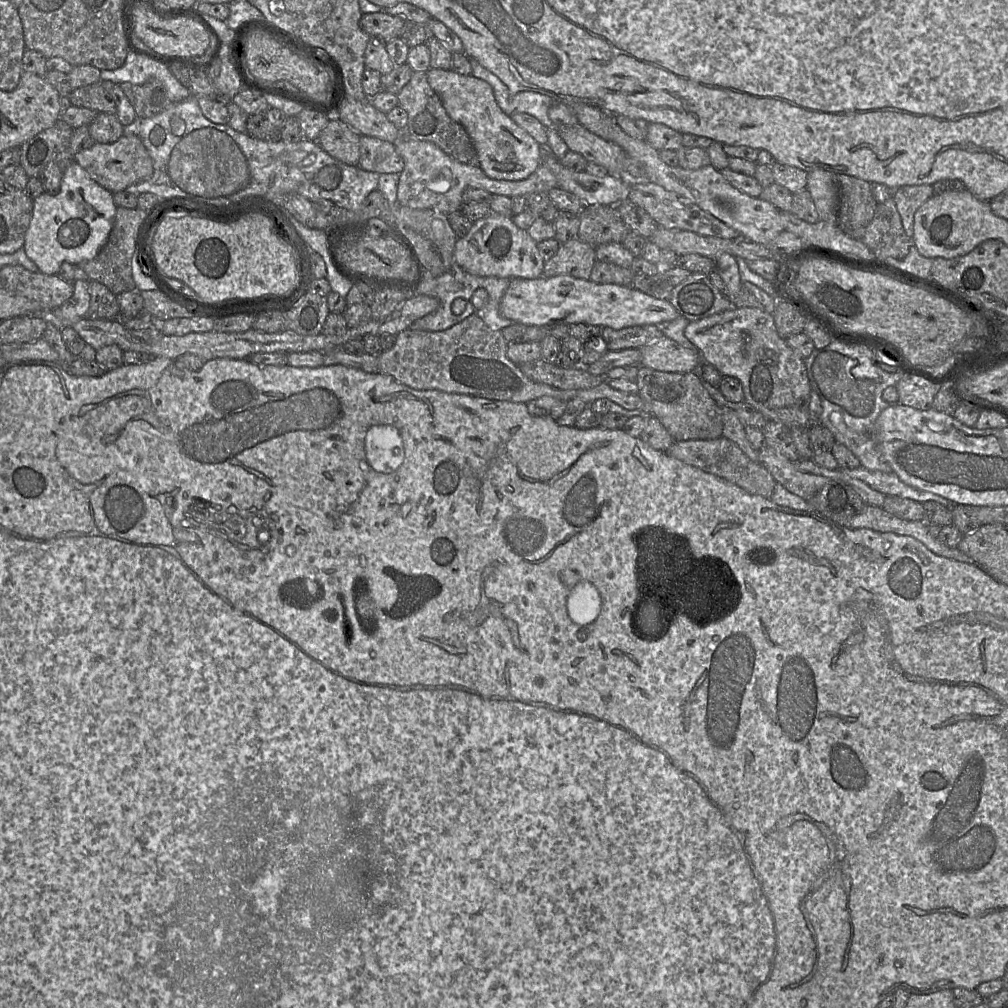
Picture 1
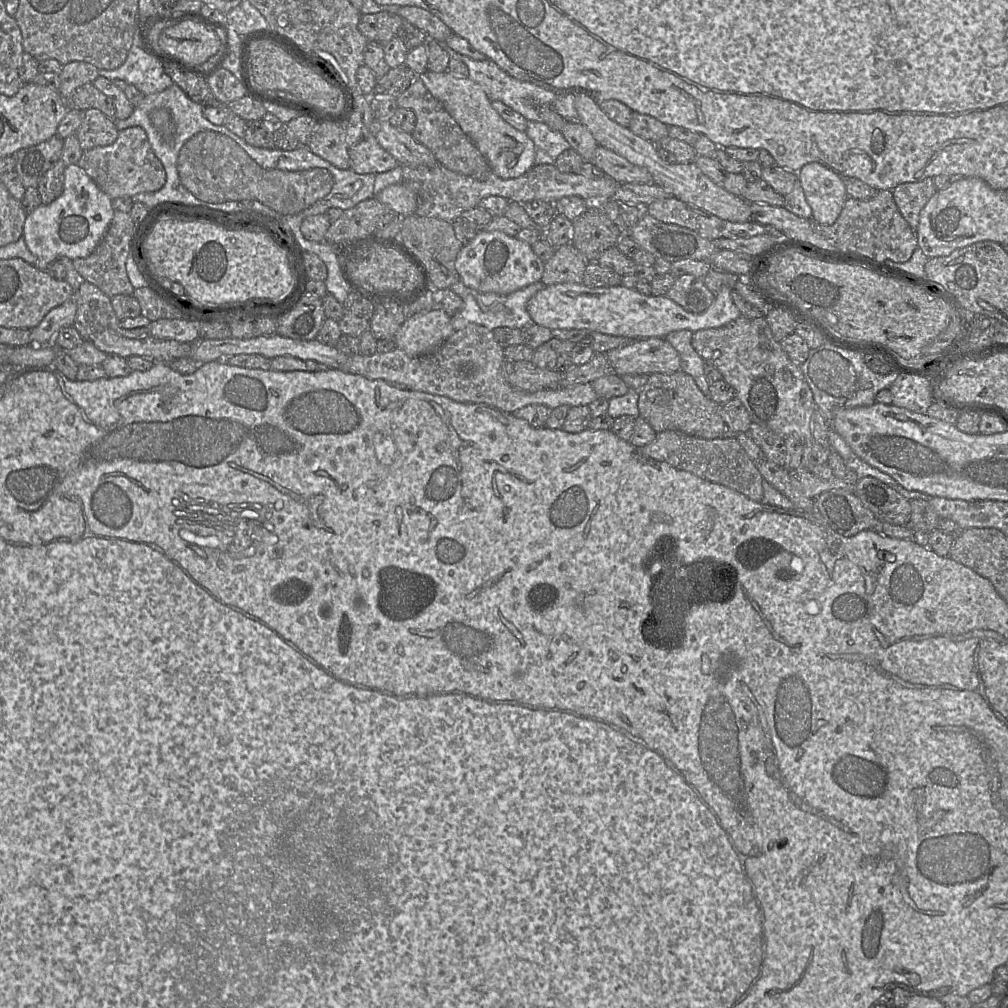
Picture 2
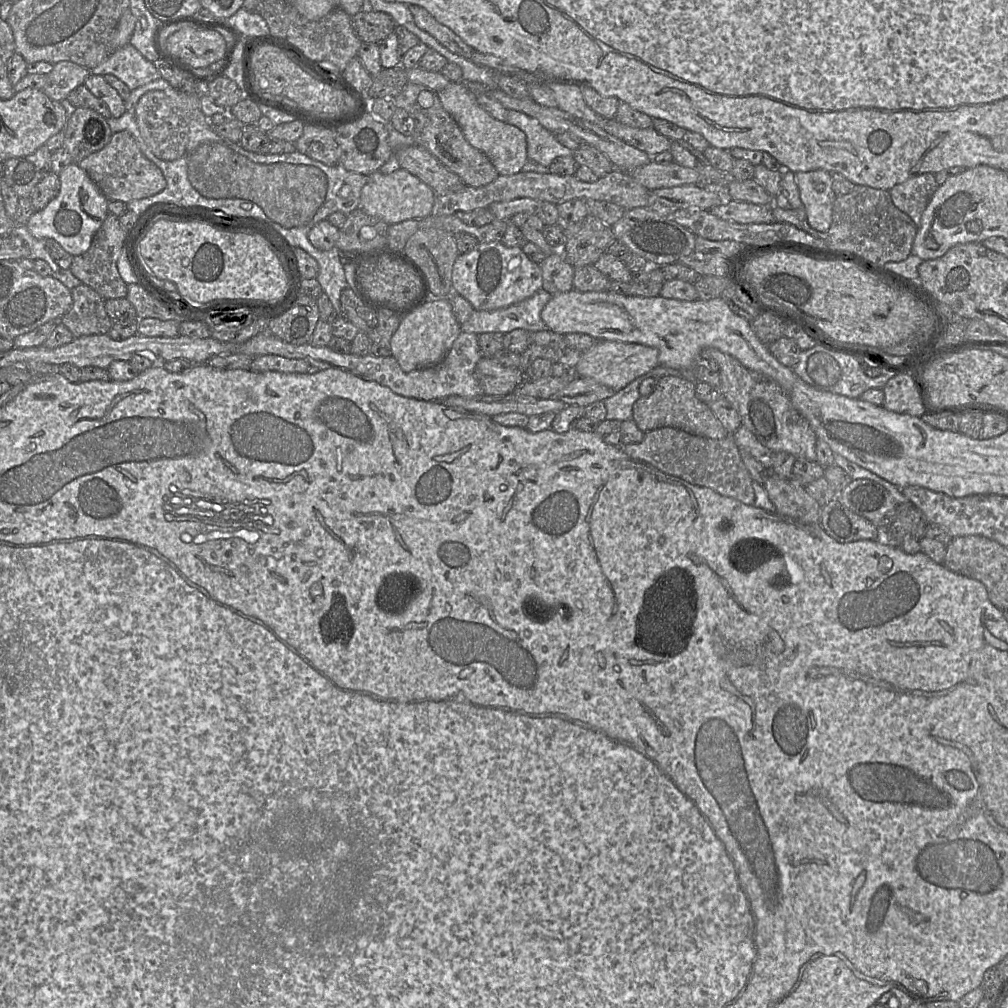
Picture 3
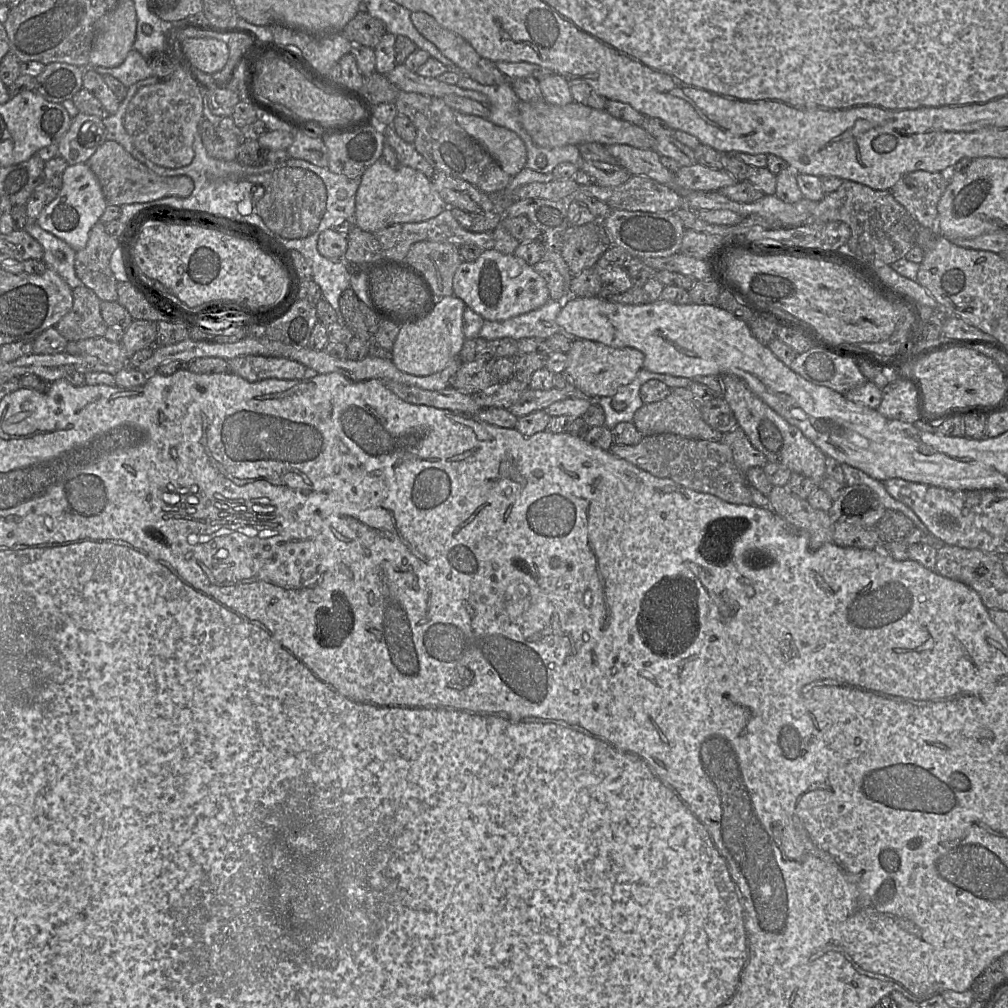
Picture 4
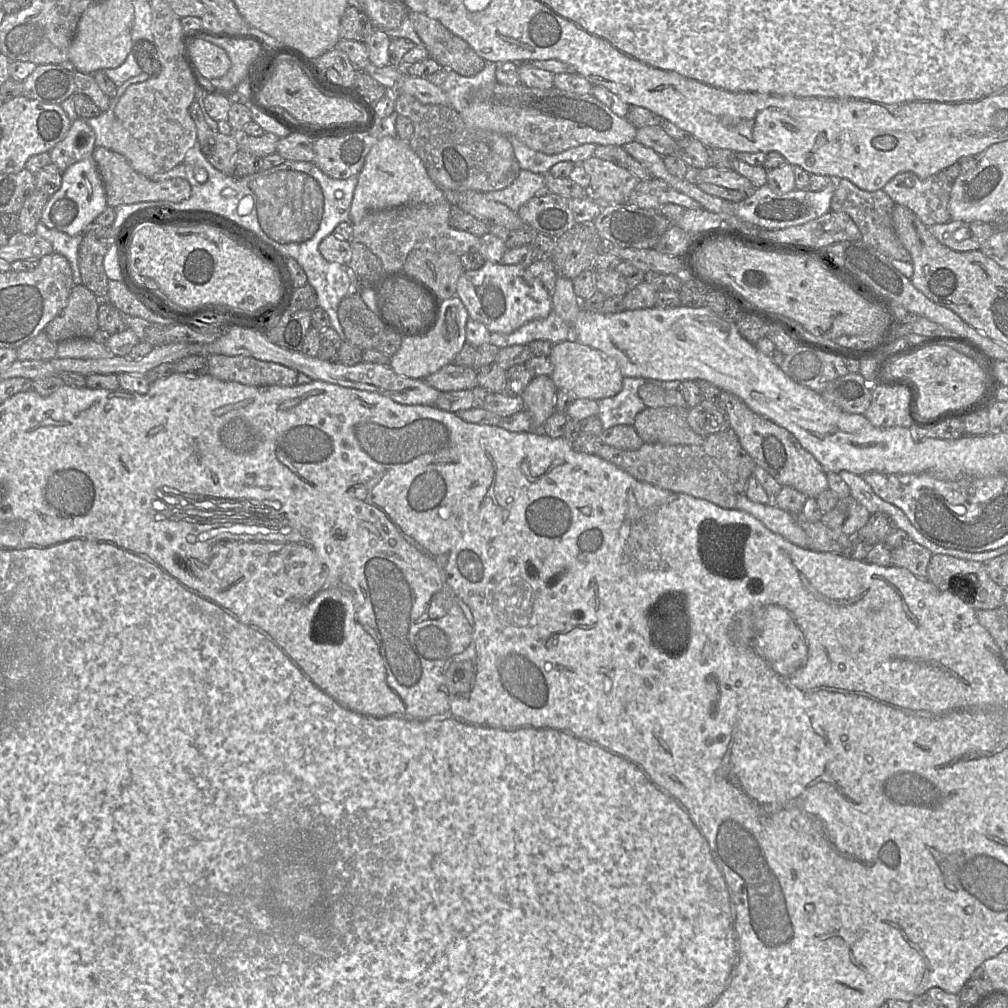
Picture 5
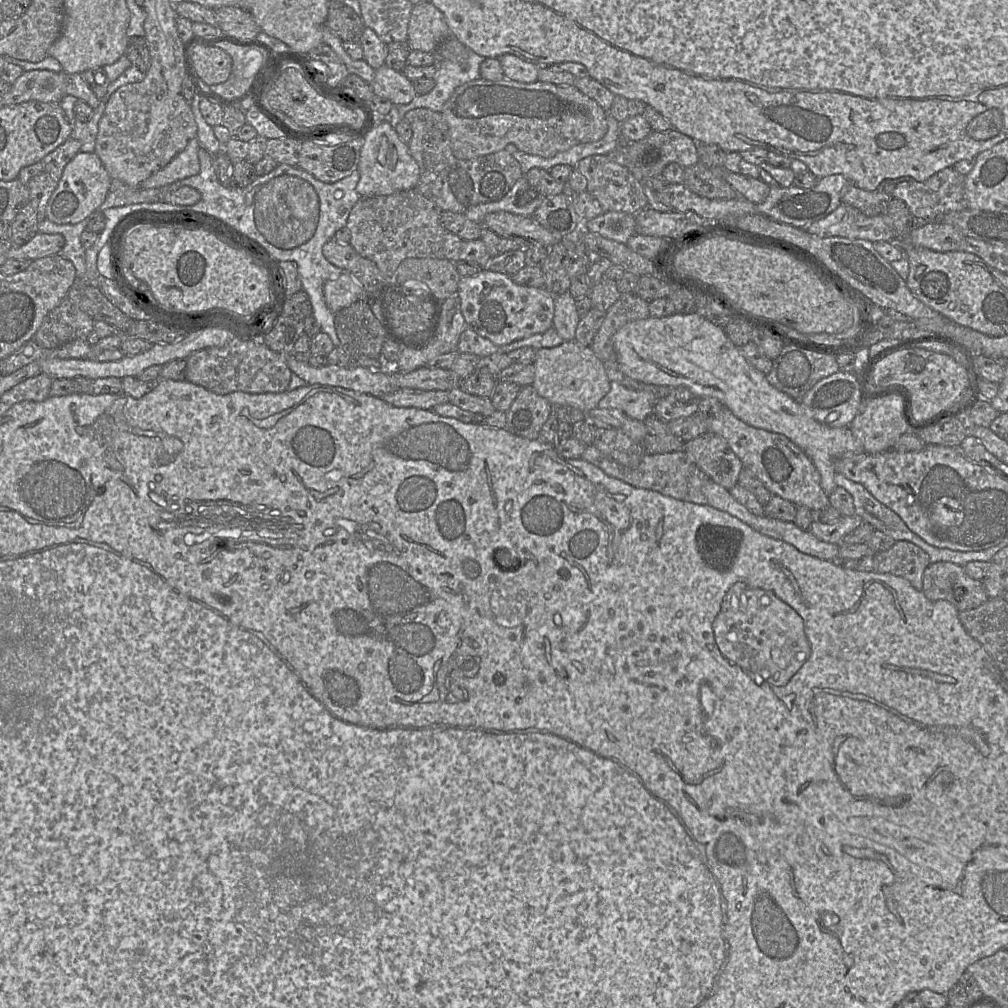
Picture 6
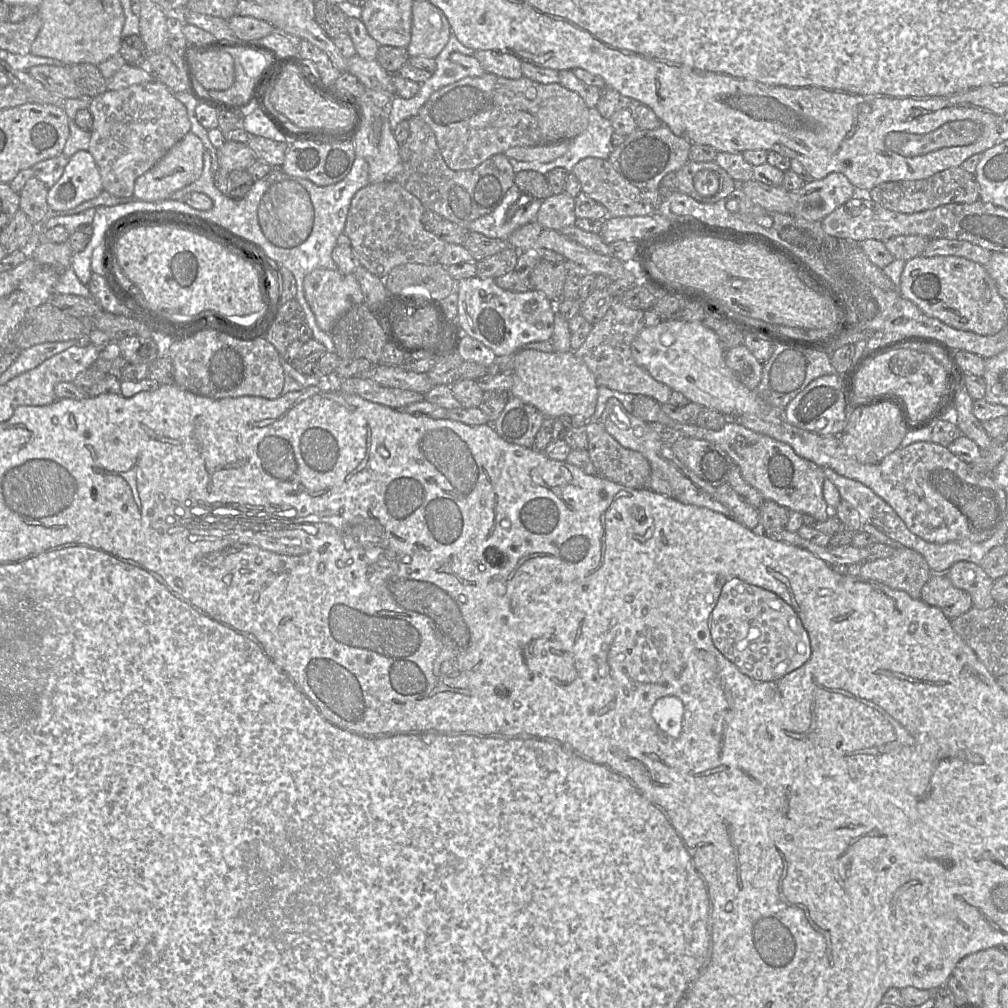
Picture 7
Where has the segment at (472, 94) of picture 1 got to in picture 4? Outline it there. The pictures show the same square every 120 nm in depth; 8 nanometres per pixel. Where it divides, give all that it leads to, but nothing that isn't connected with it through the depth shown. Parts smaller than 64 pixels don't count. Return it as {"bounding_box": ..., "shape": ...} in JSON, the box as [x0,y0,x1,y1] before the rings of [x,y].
{"bounding_box":[454,111,527,178],"shape":[[[454,111],[457,123],[477,141],[512,178],[527,161],[523,140],[513,131],[477,115]]]}

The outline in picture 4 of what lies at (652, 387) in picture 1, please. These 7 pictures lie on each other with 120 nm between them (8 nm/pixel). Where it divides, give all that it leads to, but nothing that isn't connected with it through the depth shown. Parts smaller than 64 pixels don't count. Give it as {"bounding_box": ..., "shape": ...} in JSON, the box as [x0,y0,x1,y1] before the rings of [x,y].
{"bounding_box":[632,388,724,441],"shape":[[[671,388],[670,394],[663,400],[643,404],[635,412],[632,422],[643,437],[672,433],[686,438],[721,441],[724,434],[713,429],[703,420],[700,409],[701,406],[696,402],[689,388]]]}

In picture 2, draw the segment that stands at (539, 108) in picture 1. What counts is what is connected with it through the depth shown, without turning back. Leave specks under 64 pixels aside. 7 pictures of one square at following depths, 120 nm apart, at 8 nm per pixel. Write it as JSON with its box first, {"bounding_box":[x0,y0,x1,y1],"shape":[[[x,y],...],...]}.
{"bounding_box":[440,42,556,122],"shape":[[[445,42],[440,46],[449,54],[450,58],[461,60],[469,70],[469,78],[478,83],[491,101],[500,101],[515,112],[526,118],[527,121],[542,122],[539,107],[551,107],[556,94],[533,83],[518,80],[500,69],[492,60],[474,60],[451,49]]]}

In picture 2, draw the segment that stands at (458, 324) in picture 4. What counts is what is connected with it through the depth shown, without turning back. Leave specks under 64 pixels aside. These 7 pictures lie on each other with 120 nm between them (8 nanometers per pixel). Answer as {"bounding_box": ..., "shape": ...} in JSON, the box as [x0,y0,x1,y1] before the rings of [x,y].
{"bounding_box":[394,310,455,357],"shape":[[[443,310],[408,316],[394,336],[396,347],[411,357],[429,354],[441,346],[455,330]]]}

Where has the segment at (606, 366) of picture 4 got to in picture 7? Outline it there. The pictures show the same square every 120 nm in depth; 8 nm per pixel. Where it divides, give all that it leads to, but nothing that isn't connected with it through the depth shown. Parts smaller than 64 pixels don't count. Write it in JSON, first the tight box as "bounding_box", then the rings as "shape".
{"bounding_box":[509,349,598,421],"shape":[[[520,349],[516,352],[512,369],[513,386],[509,393],[536,407],[545,418],[557,419],[564,414],[589,421],[596,410],[598,385],[592,372],[574,351],[542,352]]]}

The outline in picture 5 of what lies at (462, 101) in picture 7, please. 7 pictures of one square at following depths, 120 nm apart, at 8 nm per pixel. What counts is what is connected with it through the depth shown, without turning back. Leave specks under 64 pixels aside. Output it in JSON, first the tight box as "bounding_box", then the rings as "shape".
{"bounding_box":[460,83,637,155],"shape":[[[492,83],[473,93],[469,104],[460,116],[470,132],[490,130],[506,136],[514,136],[530,149],[548,155],[557,154],[582,144],[623,146],[635,140],[637,128],[626,117],[620,117],[592,94],[576,94],[555,87],[539,89],[522,84],[510,86]]]}

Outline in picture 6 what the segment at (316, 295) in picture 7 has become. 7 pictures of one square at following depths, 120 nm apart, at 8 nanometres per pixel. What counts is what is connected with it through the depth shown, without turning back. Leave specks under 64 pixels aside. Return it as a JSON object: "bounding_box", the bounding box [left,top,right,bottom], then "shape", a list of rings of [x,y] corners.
{"bounding_box":[323,272,364,314],"shape":[[[342,272],[337,279],[325,282],[323,296],[328,309],[335,314],[357,300],[364,300],[364,290],[349,272]]]}

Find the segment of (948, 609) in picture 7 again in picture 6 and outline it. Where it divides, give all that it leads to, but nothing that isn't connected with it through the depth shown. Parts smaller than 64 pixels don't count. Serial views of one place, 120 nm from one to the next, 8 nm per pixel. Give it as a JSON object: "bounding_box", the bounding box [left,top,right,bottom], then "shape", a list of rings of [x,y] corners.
{"bounding_box":[922,562,989,612],"shape":[[[952,562],[929,564],[924,571],[922,594],[931,601],[947,601],[959,612],[975,609],[989,600],[983,584]]]}

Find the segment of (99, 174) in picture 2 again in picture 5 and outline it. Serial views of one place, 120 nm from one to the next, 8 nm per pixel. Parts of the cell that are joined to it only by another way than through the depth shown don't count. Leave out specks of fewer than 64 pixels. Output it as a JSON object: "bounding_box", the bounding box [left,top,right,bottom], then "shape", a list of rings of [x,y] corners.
{"bounding_box":[92,147,191,207],"shape":[[[95,147],[92,158],[96,162],[103,182],[107,206],[117,207],[153,201],[179,203],[191,196],[191,186],[187,180],[172,178],[165,181],[152,181],[150,178],[137,173],[121,154],[110,149]]]}

